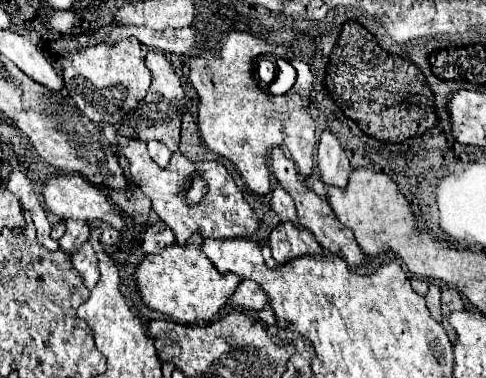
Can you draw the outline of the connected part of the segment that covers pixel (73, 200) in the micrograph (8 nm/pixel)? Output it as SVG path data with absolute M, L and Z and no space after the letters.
M59 175L59 177L53 177L45 183L43 187L43 197L45 197L45 207L47 211L59 215L61 219L83 219L83 221L105 221L117 229L125 229L131 219L123 213L123 211L117 211L115 205L105 197L105 193L101 189L97 189L95 185L91 185L87 179L83 179L81 175Z

